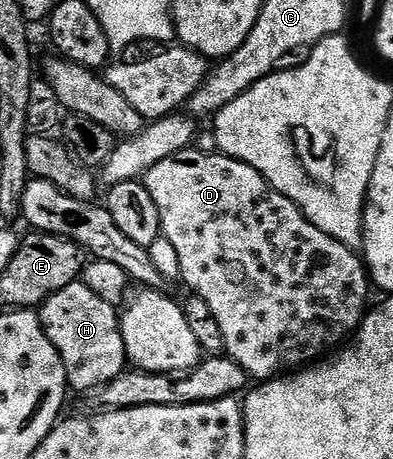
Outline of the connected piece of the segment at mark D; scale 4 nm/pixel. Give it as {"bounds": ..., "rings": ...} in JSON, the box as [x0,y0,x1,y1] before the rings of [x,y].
{"bounds":[144,147,372,379],"rings":[[[197,147],[181,149],[175,157],[166,157],[146,170],[144,184],[148,195],[152,195],[152,203],[156,203],[156,211],[160,215],[161,236],[166,237],[168,243],[172,243],[176,256],[180,259],[180,281],[190,288],[189,292],[193,296],[208,303],[208,311],[212,311],[220,327],[225,356],[231,357],[237,365],[244,367],[247,378],[270,379],[283,371],[297,370],[303,363],[317,362],[323,355],[341,346],[362,324],[362,318],[368,312],[366,300],[369,299],[370,293],[372,294],[372,282],[366,272],[363,258],[355,250],[344,247],[344,243],[332,239],[332,235],[324,235],[324,231],[313,225],[296,207],[296,203],[292,203],[292,199],[280,195],[280,191],[271,189],[270,184],[260,175],[260,171],[256,171],[248,163],[217,151],[201,153]]]}

